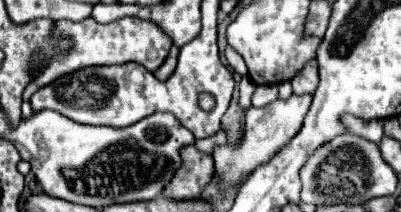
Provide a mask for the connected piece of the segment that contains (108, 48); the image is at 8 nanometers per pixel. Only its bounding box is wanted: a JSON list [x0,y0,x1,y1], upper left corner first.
[23,16,171,102]

